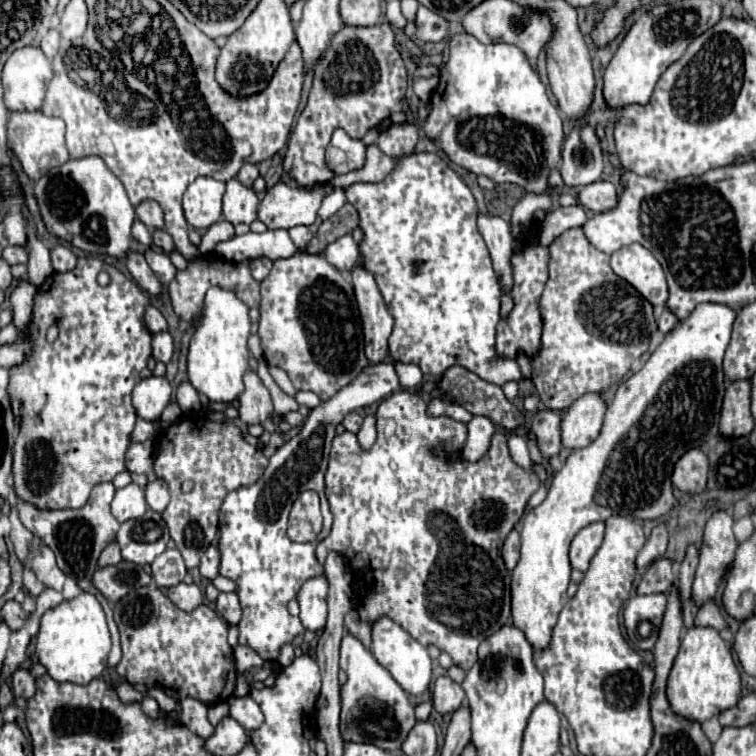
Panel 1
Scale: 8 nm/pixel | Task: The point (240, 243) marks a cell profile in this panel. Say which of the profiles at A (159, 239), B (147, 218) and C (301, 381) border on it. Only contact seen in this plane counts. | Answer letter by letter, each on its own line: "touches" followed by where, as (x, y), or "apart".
A: apart
B: apart
C: touches (287, 257)

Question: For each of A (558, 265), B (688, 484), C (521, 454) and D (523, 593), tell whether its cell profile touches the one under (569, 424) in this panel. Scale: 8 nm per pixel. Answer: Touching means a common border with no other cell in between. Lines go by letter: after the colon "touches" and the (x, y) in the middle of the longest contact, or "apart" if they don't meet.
A: touches (582, 395)
B: apart
C: apart
D: touches (598, 434)

